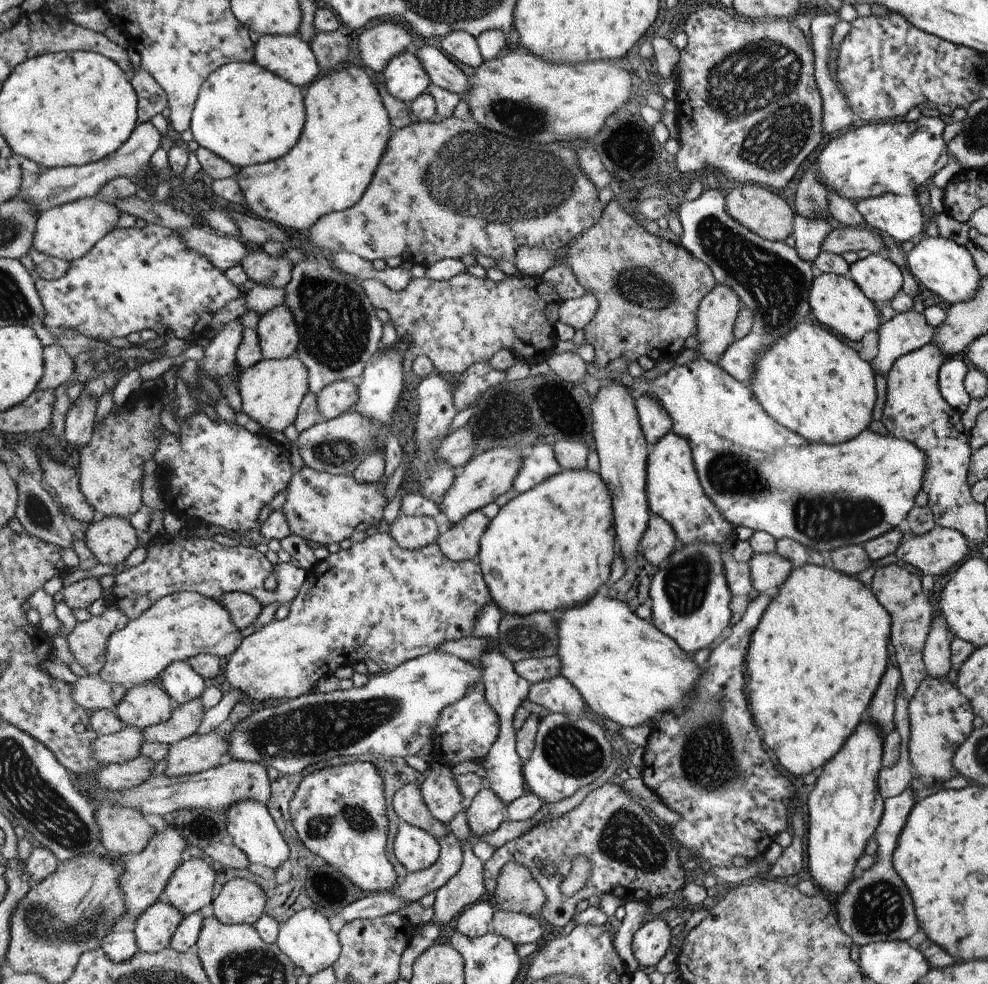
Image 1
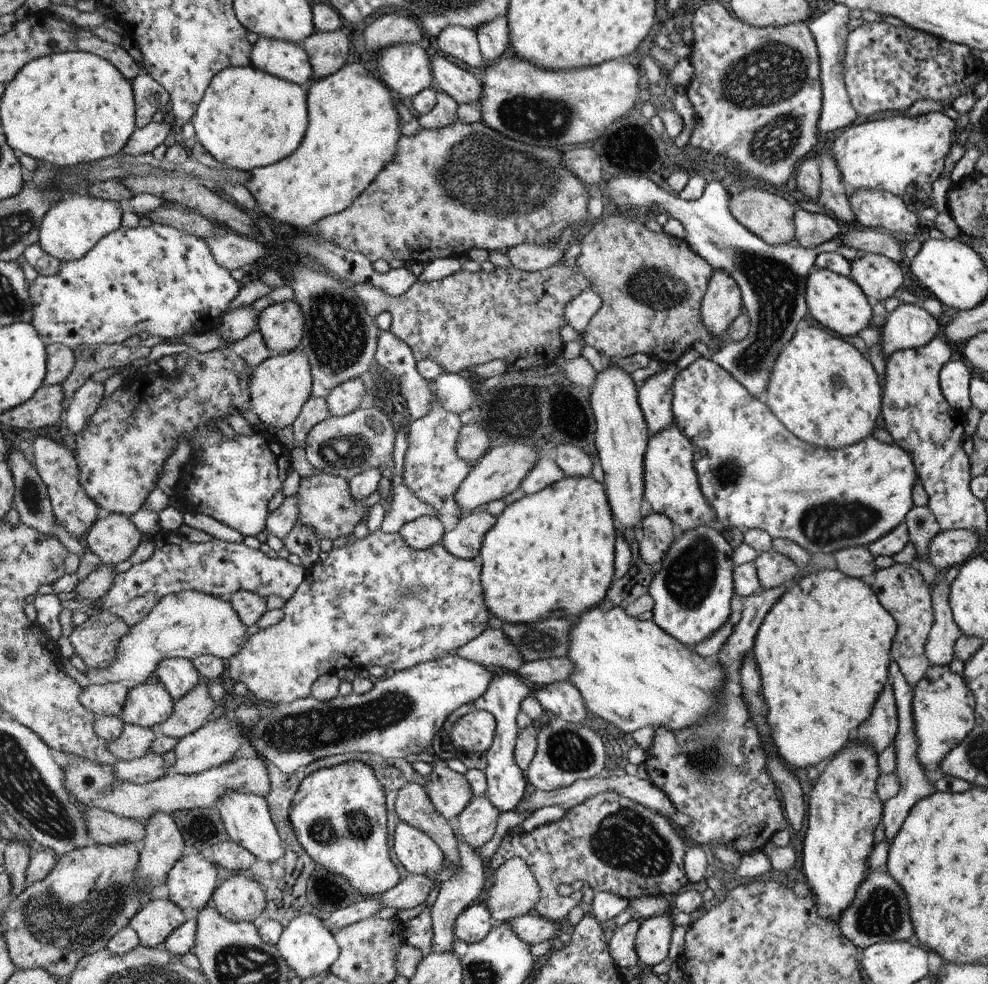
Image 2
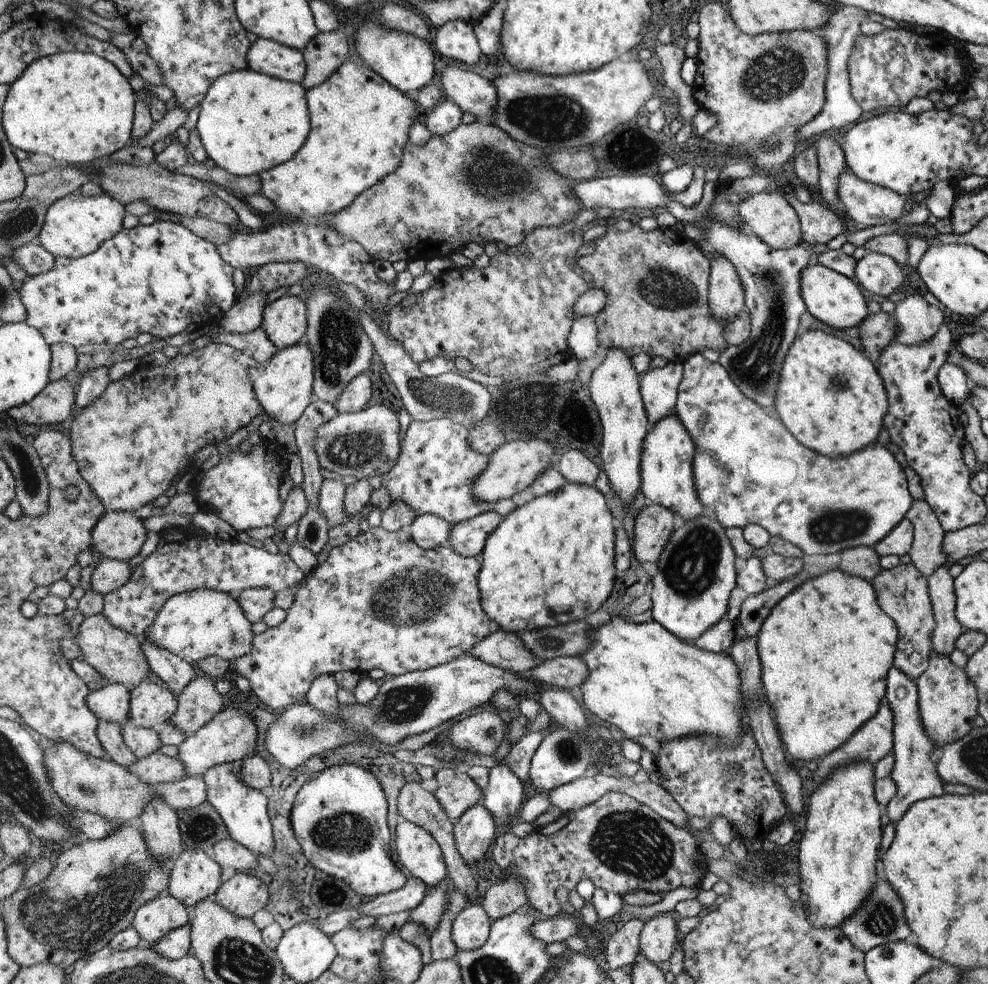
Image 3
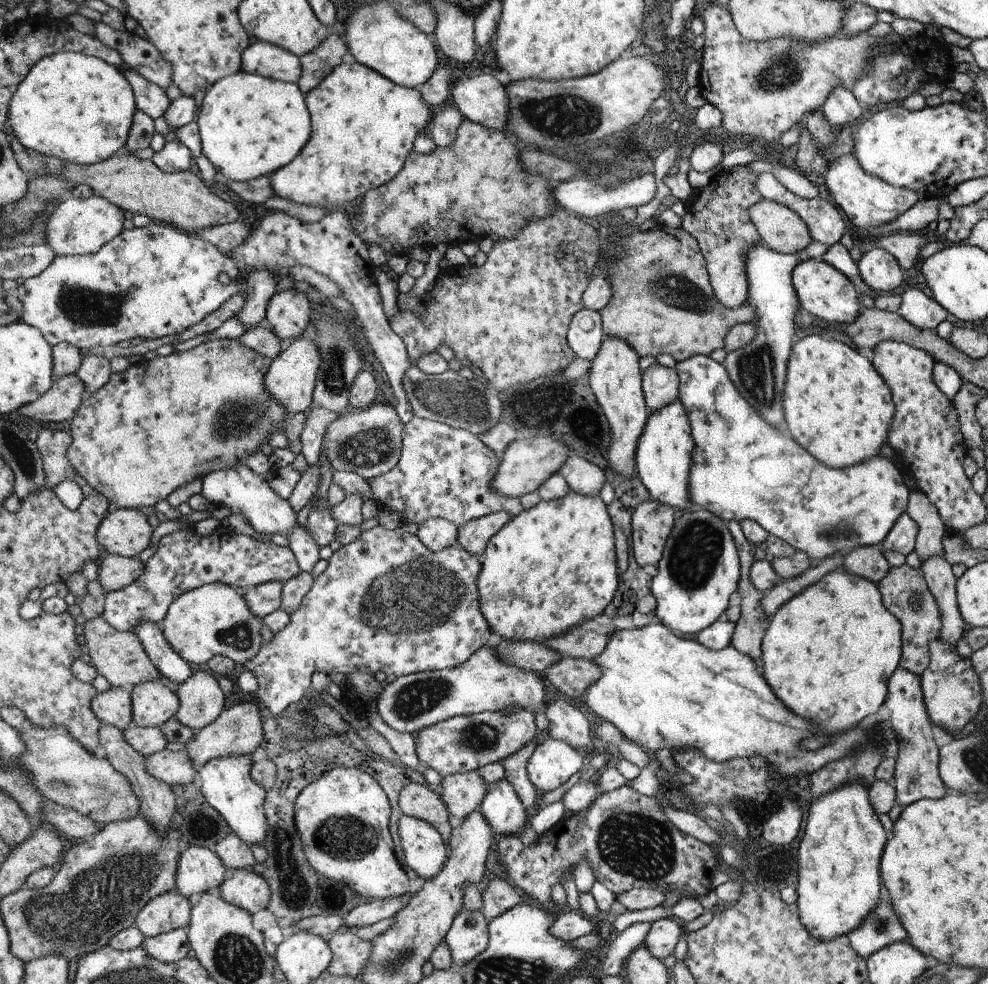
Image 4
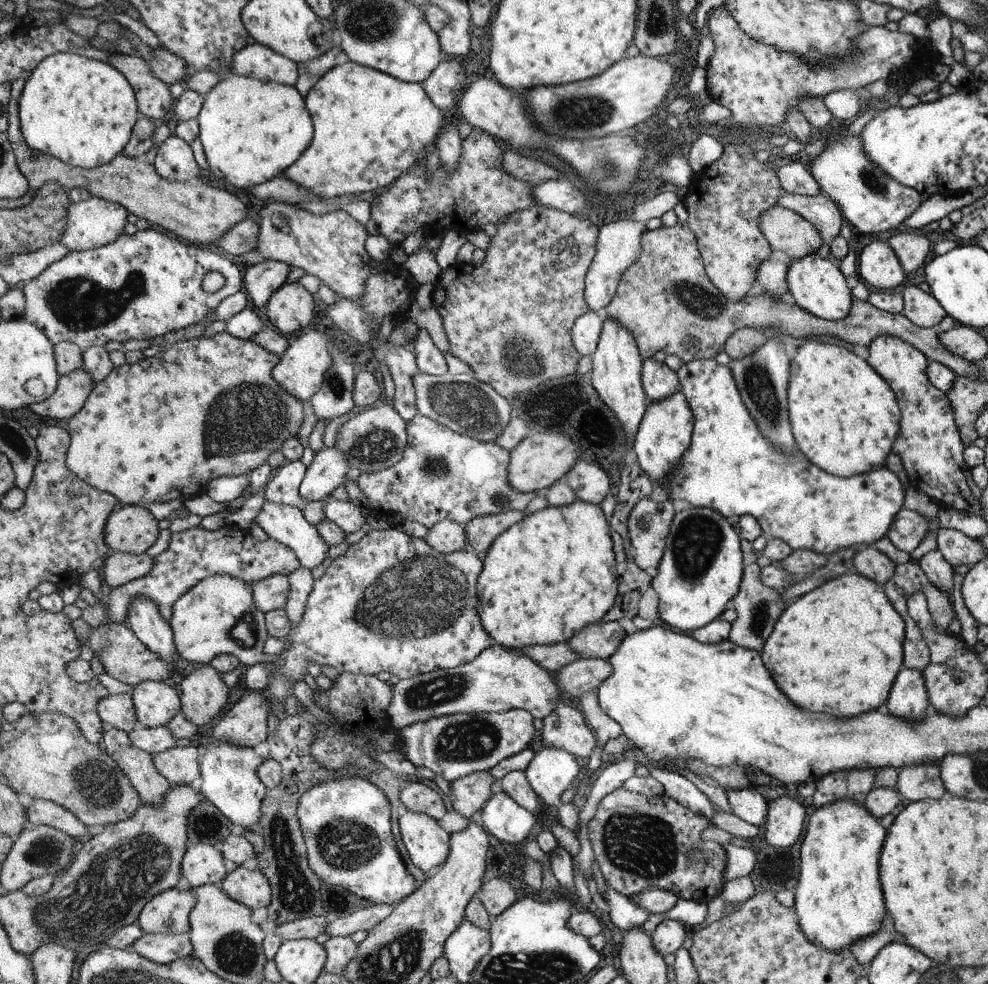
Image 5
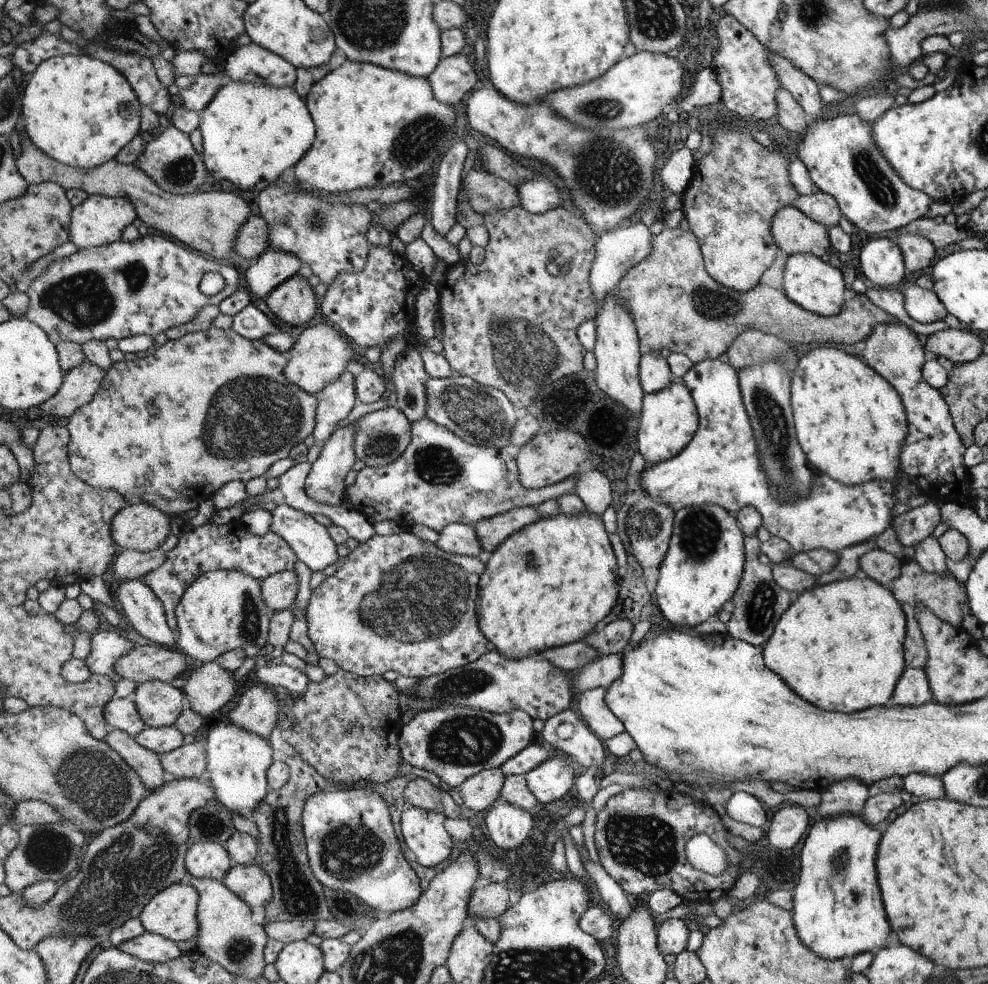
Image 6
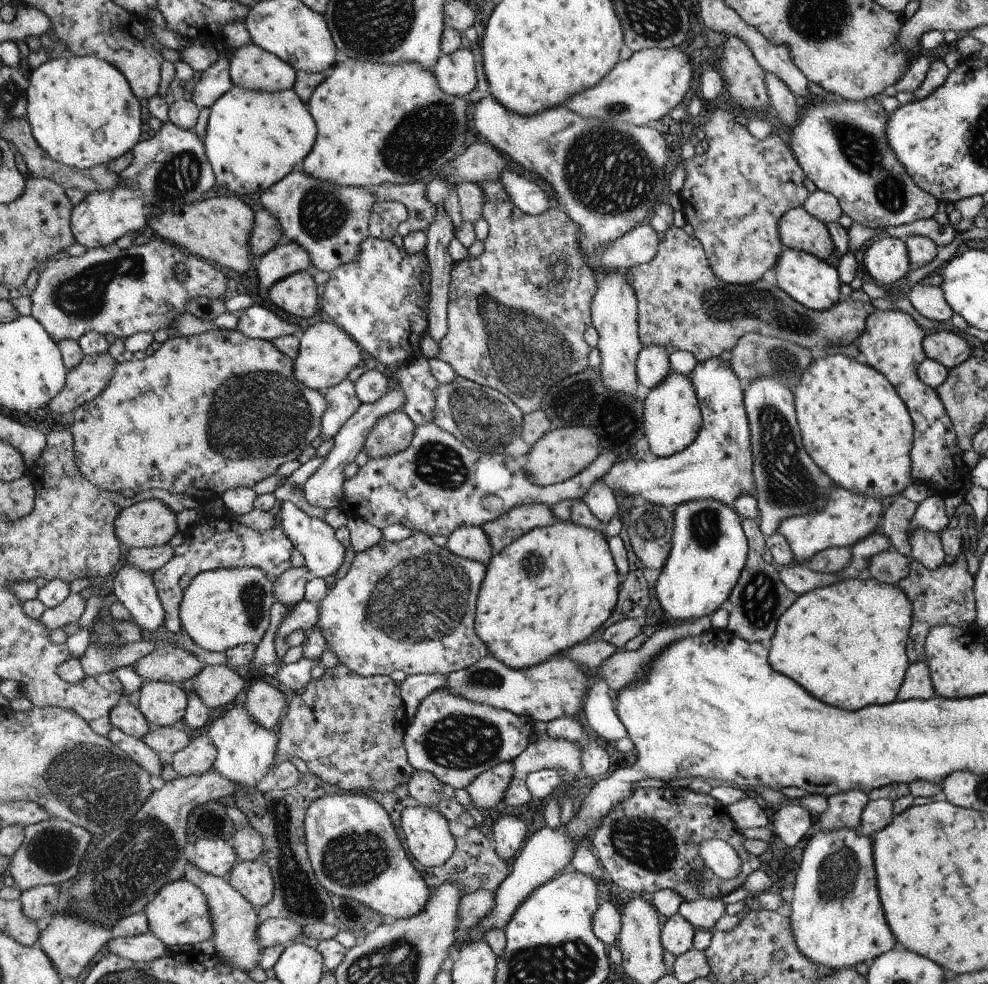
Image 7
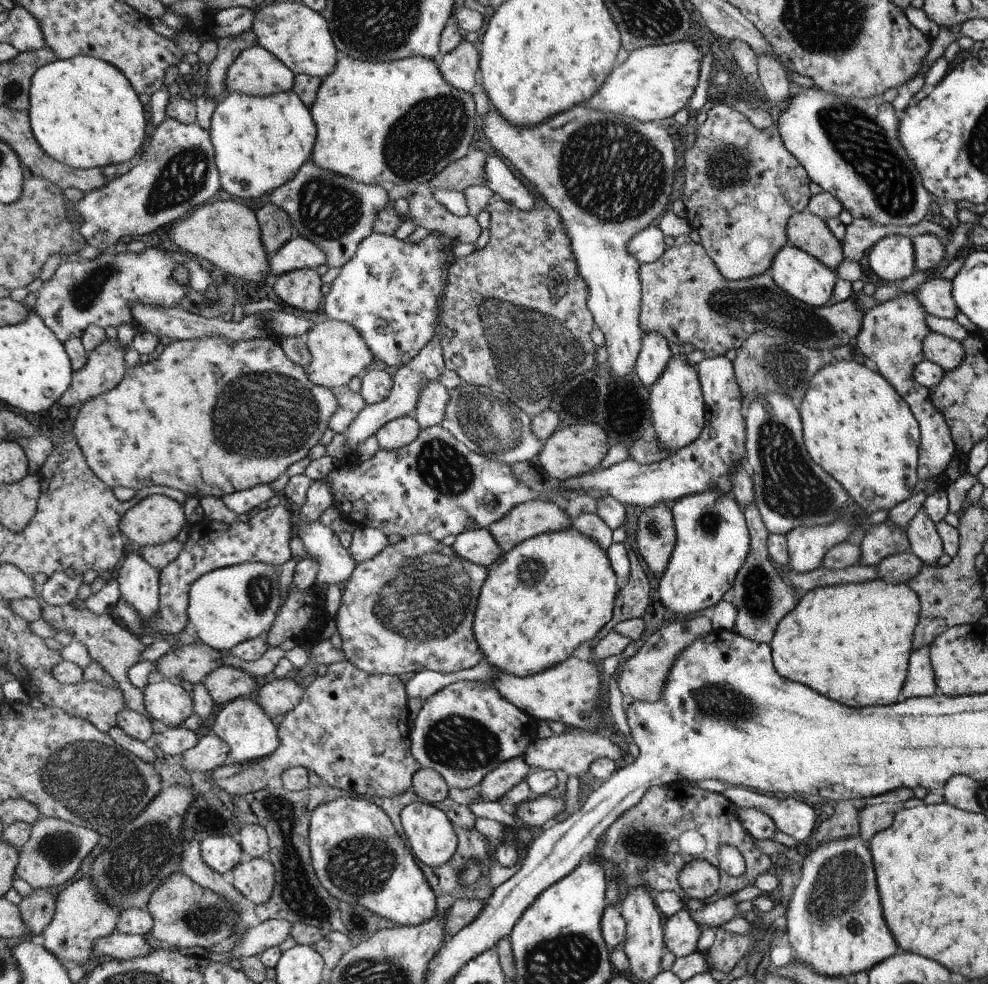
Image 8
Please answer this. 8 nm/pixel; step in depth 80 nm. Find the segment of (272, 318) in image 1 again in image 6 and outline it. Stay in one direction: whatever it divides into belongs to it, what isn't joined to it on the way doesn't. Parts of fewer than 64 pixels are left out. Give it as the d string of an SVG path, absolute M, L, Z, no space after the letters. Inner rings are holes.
M296 273L286 282L279 284L265 301L269 309L291 326L302 326L316 314L314 290L304 276Z

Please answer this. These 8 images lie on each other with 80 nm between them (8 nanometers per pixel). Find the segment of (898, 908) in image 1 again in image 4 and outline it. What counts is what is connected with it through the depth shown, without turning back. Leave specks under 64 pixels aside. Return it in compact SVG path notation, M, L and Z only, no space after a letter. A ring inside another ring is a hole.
M898 667L888 683L886 708L890 709L892 730L900 736L898 758L892 784L897 790L896 812L922 798L940 799L948 794L948 788L939 775L939 748L932 735L932 721L923 699L921 678L909 670ZM888 897L878 903L862 925L847 934L852 948L865 959L893 942L904 941L906 936Z

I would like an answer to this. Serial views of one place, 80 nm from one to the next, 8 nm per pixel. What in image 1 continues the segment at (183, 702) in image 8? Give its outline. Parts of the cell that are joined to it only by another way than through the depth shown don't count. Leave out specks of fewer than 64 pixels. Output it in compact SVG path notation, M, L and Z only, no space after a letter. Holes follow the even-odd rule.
M147 682L127 690L115 712L125 726L145 729L170 719L172 706L168 692L158 682Z

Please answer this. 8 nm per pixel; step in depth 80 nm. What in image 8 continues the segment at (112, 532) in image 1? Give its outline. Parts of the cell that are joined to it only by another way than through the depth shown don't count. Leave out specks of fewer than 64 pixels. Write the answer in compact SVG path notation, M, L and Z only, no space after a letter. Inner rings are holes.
M150 495L123 516L122 531L132 544L159 545L176 538L184 522L186 514L180 501L166 495Z

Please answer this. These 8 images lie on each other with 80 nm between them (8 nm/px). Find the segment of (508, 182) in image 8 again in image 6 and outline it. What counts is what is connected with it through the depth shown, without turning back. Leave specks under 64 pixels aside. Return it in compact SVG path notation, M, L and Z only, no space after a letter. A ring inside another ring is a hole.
M545 177L537 180L528 179L516 185L519 194L520 206L528 212L542 214L543 212L562 206L560 192L556 186Z

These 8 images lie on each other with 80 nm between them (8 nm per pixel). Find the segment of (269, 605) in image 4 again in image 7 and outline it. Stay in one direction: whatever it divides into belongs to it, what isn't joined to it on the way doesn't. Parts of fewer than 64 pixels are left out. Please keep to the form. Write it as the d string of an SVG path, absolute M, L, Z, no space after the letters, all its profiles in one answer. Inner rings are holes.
M292 566L284 571L273 582L273 591L277 601L282 602L286 607L299 603L304 598L306 582L311 579L311 575L307 566Z

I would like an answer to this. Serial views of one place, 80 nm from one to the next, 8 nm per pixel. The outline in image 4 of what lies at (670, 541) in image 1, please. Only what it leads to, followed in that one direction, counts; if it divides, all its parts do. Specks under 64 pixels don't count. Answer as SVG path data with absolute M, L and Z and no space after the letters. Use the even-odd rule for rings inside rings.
M646 499L632 513L632 552L638 566L657 566L675 526L674 508Z

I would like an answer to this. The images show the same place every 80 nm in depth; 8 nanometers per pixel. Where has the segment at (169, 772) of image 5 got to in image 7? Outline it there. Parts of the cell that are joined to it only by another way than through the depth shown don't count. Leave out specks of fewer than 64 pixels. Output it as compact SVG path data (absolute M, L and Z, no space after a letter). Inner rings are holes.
M202 734L167 760L180 777L201 775L213 768L217 757L216 745L208 734Z

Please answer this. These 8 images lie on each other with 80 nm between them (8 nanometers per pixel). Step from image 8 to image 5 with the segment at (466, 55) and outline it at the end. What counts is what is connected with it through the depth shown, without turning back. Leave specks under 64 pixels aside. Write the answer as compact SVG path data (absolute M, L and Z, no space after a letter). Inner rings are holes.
M458 58L444 61L421 83L432 102L444 110L457 104L461 92L468 86L465 67Z

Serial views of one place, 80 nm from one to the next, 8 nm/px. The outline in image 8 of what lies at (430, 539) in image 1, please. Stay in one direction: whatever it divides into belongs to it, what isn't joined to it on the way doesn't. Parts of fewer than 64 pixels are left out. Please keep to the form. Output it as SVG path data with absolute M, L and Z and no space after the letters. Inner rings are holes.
M474 529L456 535L453 547L461 557L487 569L502 558L503 549L488 529Z

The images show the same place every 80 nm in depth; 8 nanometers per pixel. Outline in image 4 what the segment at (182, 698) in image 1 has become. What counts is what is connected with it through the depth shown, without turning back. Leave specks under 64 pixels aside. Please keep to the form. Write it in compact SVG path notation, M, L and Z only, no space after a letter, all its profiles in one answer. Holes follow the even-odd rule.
M144 622L144 624L134 628L134 634L142 642L143 648L151 661L154 662L160 675L172 680L178 686L191 678L195 667L190 666L171 648L162 634L162 630L160 630L160 624Z

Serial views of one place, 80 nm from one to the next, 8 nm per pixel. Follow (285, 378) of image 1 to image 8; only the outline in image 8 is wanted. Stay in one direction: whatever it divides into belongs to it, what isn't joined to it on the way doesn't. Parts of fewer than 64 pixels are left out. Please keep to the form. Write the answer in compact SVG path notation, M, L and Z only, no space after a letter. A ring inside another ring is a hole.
M330 320L314 325L306 334L307 345L311 354L311 363L305 366L307 375L314 384L338 389L344 388L364 370L372 360L376 361L375 354L368 348L363 334L346 321Z

